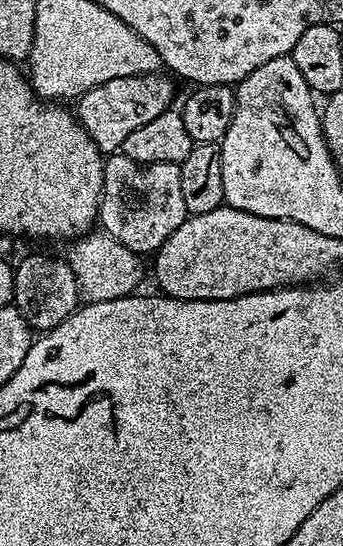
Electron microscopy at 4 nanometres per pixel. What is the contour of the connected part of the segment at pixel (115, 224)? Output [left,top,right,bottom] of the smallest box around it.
[99,151,187,255]

